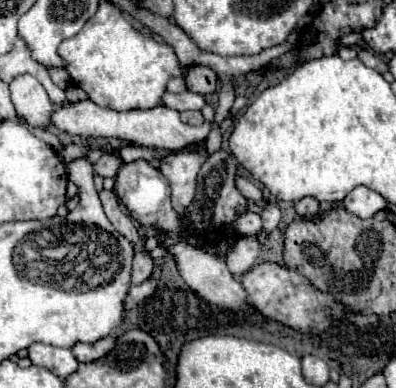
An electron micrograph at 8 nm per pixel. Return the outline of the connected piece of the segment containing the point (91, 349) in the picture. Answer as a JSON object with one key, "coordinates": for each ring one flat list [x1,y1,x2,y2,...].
{"coordinates":[[108,336,106,340,98,340,98,344,76,344,72,348,72,352,74,352,78,362,88,364,88,362,100,360,106,354,110,354,114,350,114,346,116,346,116,340,112,336]]}

